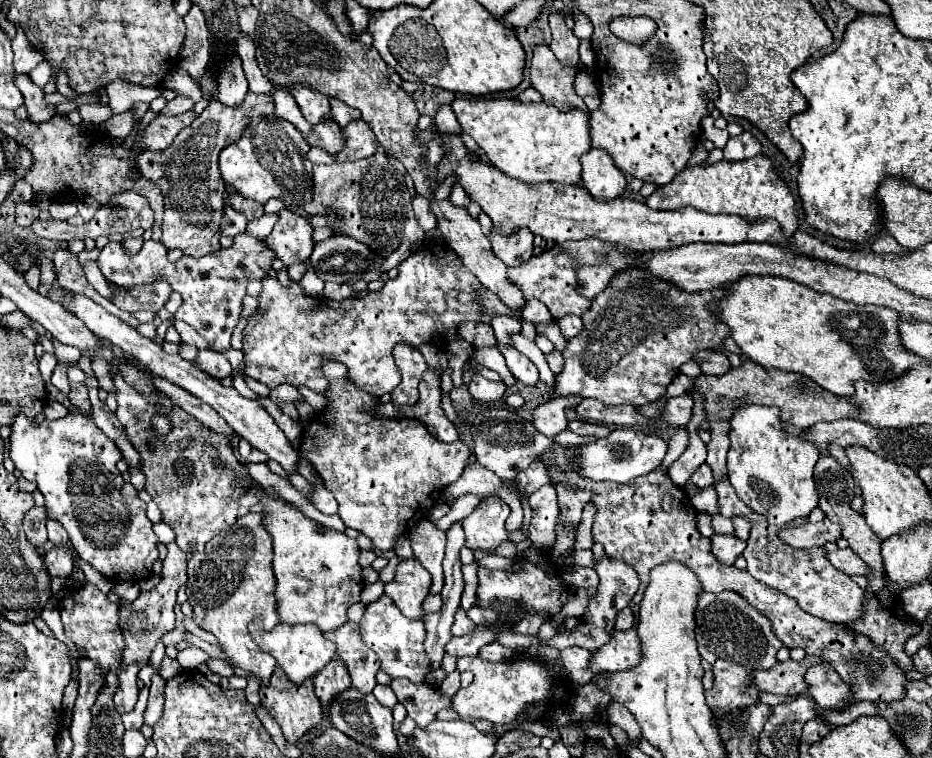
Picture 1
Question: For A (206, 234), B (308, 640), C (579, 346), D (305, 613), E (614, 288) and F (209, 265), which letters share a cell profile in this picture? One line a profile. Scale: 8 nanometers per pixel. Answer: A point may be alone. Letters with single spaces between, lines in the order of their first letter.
A
B
C E
D
F

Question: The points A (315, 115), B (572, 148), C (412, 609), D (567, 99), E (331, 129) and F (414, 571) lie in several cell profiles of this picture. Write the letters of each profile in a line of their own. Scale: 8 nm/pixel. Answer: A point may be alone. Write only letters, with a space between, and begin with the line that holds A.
A
B
C F
D
E

